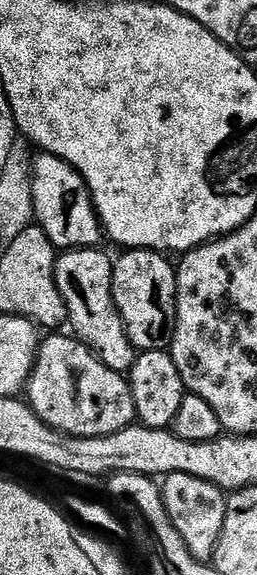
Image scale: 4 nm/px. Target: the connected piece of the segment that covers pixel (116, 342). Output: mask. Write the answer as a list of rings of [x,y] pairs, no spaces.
[[[74,247],[58,254],[55,281],[65,302],[65,314],[72,334],[113,371],[127,373],[137,360],[138,350],[127,337],[113,300],[113,259],[97,247]]]

